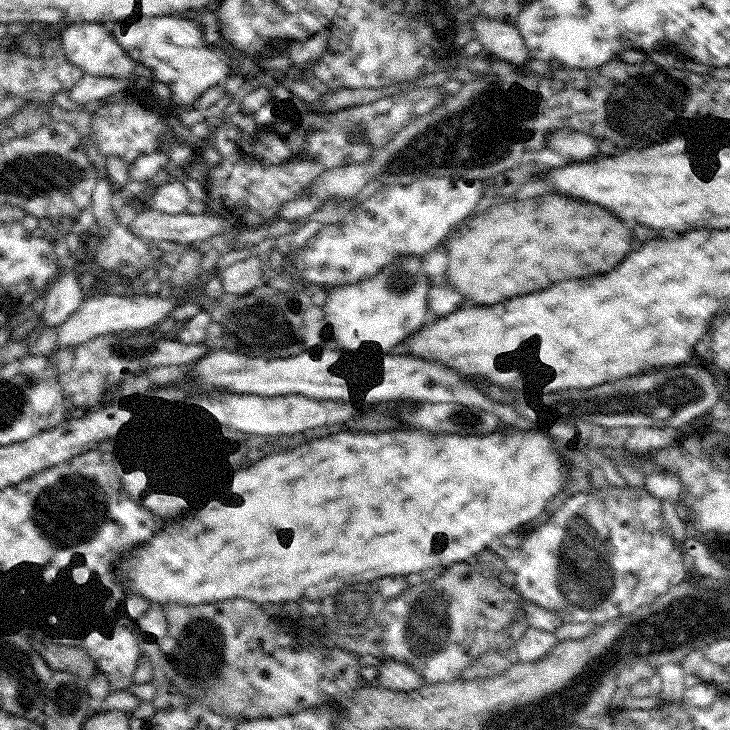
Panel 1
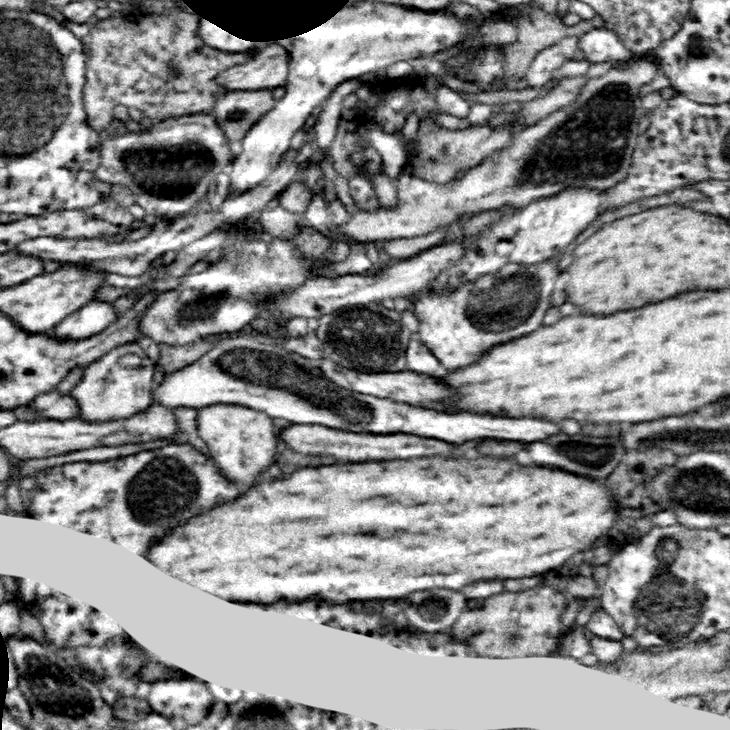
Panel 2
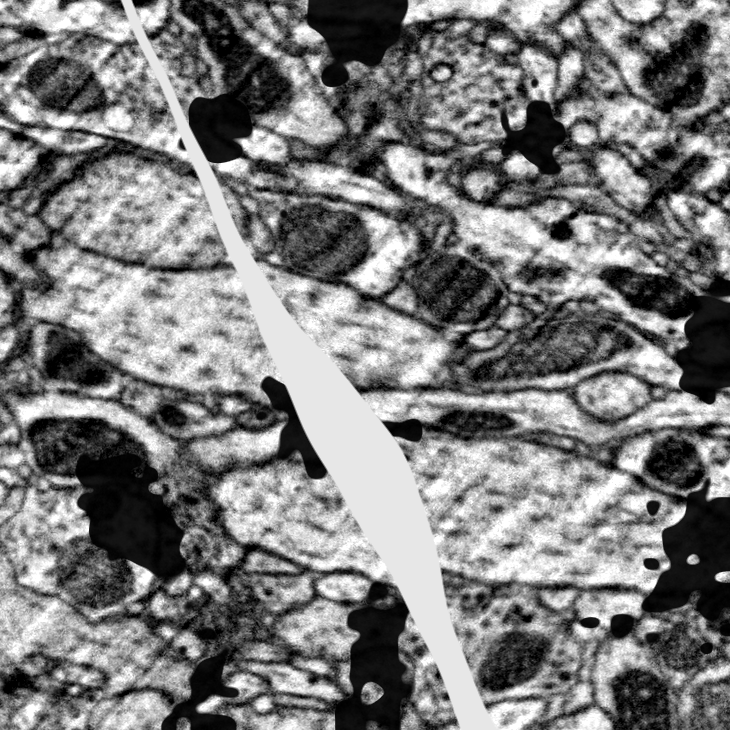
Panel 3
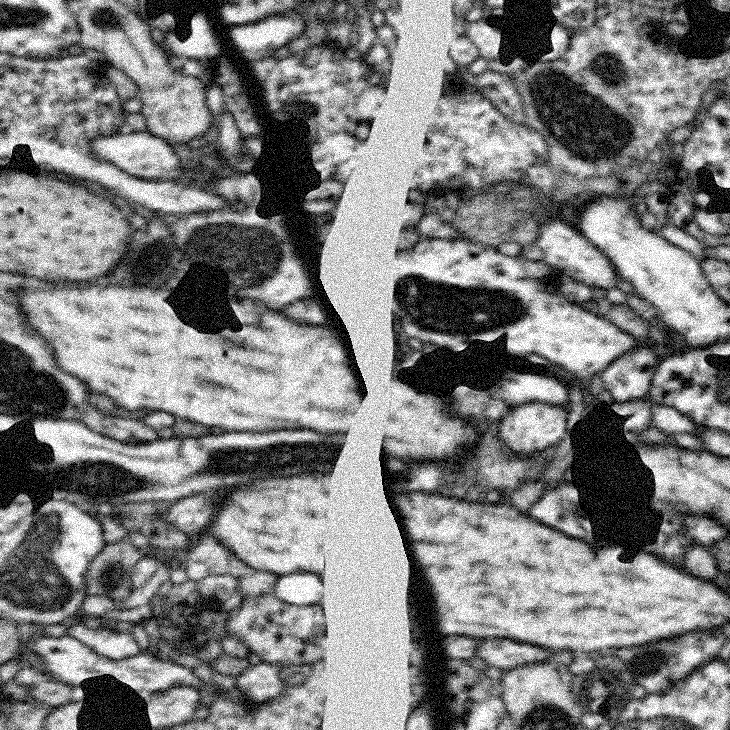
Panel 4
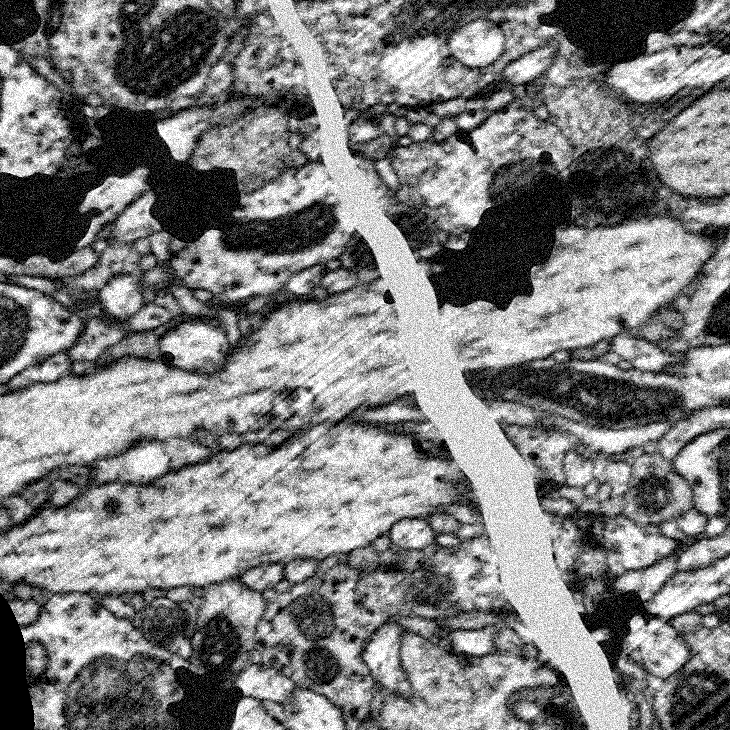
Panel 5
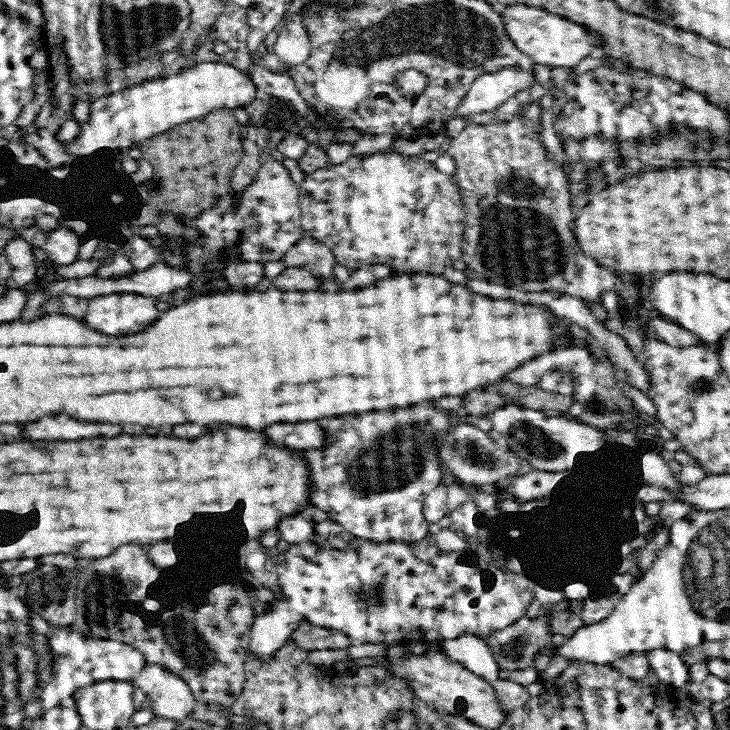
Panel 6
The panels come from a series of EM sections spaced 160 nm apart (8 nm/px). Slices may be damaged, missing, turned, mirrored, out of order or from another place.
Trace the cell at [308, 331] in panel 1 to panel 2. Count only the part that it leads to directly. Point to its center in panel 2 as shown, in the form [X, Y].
[418, 358]

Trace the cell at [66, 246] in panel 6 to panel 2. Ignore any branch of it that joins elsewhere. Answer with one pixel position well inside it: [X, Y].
[119, 385]

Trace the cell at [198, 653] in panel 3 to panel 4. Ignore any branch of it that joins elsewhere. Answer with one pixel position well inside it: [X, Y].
[117, 645]

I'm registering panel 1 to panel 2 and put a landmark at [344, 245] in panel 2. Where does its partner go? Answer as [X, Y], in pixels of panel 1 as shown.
[240, 238]

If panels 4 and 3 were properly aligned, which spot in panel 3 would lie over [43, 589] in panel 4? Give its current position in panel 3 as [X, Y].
[96, 579]

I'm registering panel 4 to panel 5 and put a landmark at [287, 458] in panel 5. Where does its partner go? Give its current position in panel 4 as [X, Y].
[454, 529]

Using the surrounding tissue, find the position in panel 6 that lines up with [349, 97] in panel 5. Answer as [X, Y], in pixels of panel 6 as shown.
[280, 107]

